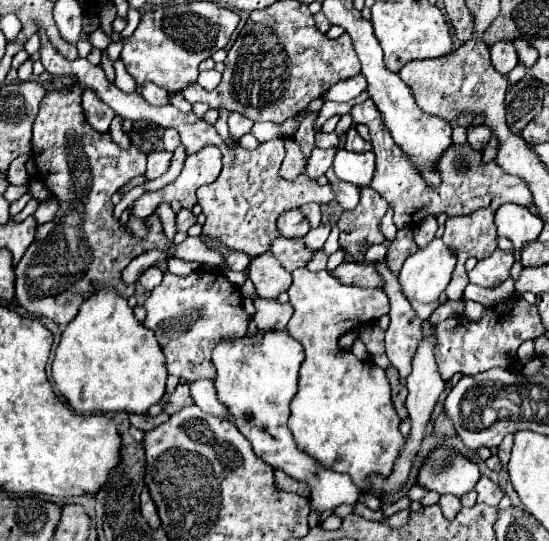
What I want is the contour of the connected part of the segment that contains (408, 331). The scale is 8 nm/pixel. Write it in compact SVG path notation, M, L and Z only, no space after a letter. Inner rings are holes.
M385 261L377 263L377 269L381 277L385 279L383 291L391 299L391 323L385 331L385 349L391 365L399 371L401 379L405 379L411 373L411 361L415 355L415 349L419 347L419 341L423 339L421 333L421 319L401 293L397 277L387 269Z

